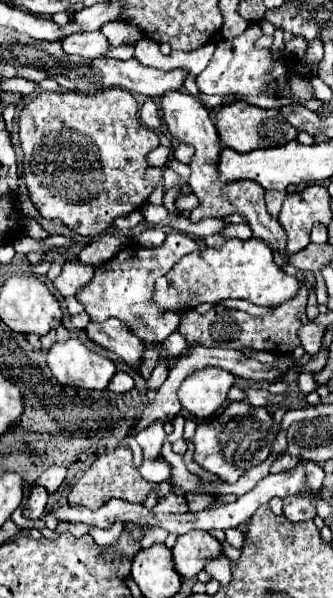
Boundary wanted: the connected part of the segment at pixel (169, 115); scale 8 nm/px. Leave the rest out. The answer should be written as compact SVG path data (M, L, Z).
M167 92L161 98L163 106L163 122L167 124L171 136L175 136L179 142L195 146L195 156L191 160L191 178L189 186L193 188L193 194L199 198L199 206L193 208L189 220L199 222L203 218L221 218L227 214L243 214L247 218L247 224L253 230L253 236L259 240L265 240L273 252L285 254L285 244L281 242L281 228L279 222L271 218L271 214L265 208L265 190L255 184L255 180L219 180L219 150L221 150L221 140L215 132L215 124L209 118L207 108L199 102L199 98L183 92Z

